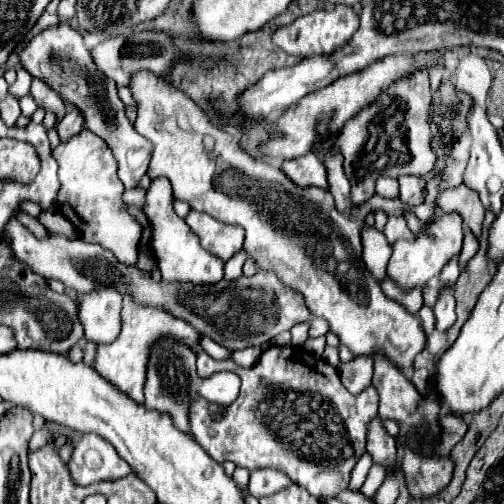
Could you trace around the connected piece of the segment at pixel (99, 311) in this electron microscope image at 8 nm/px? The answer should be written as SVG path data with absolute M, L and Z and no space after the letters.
M116 288L92 290L76 296L78 318L84 334L94 344L112 342L120 332L122 294Z

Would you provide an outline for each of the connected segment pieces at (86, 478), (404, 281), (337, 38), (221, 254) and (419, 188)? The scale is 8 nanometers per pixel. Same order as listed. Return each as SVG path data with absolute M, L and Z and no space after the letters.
M98 434L82 436L72 452L68 470L78 486L88 486L98 480L118 480L132 472L128 462L116 454L116 448Z
M440 212L440 218L426 226L426 232L416 236L414 242L406 242L406 240L398 240L392 244L394 252L392 258L388 262L386 274L390 280L394 280L398 284L400 290L412 290L412 288L422 288L428 280L432 280L434 276L440 274L440 270L448 264L450 258L458 256L462 250L462 218L458 214L444 214Z
M332 6L328 10L316 10L310 12L302 18L298 18L296 22L292 22L290 26L284 26L280 30L276 30L276 34L272 36L274 44L280 46L286 54L298 54L302 58L308 58L312 54L332 54L332 50L336 46L342 46L348 38L352 38L352 34L358 30L358 16L352 10L352 6Z
M192 210L186 218L186 224L198 234L200 244L214 254L216 258L220 258L222 262L230 260L238 250L242 250L242 242L244 242L244 230L238 226L230 226L224 224L204 212L196 212Z
M400 176L400 200L408 206L418 206L424 202L424 180L416 176Z

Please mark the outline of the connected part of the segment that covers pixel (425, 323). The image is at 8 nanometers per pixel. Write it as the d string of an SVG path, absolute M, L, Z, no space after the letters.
M424 306L422 310L420 310L420 320L422 320L422 328L424 328L424 332L426 332L426 336L428 334L432 334L432 330L434 330L434 314L432 314L432 308L428 308L428 306Z

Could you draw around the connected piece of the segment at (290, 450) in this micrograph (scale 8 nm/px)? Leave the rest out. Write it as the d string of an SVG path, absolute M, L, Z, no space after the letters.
M292 346L268 348L252 368L242 368L232 360L214 360L204 352L198 352L196 364L200 376L212 376L216 372L228 370L236 372L242 380L240 396L230 406L212 404L204 398L198 398L190 408L190 430L196 442L218 464L230 460L246 470L276 468L288 474L298 486L304 486L318 500L328 500L328 496L348 488L350 472L366 452L368 422L378 414L378 394L374 386L368 386L364 392L354 396L342 386L334 366Z

